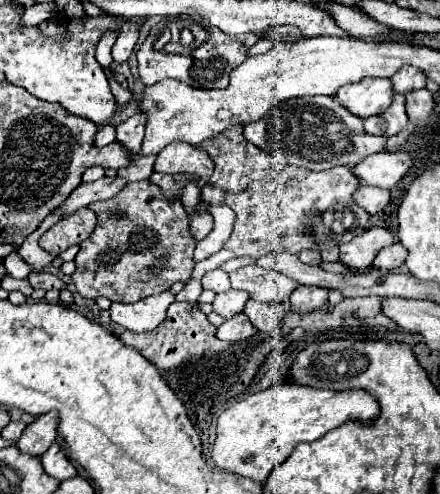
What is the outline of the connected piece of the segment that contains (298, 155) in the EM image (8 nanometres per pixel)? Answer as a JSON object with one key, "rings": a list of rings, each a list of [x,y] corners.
{"rings":[[[324,95],[296,97],[274,105],[260,121],[244,127],[244,139],[266,153],[280,151],[290,165],[310,171],[324,171],[334,165],[354,167],[364,157],[384,151],[386,143],[384,137],[366,135],[360,117],[348,113],[334,97]]]}

